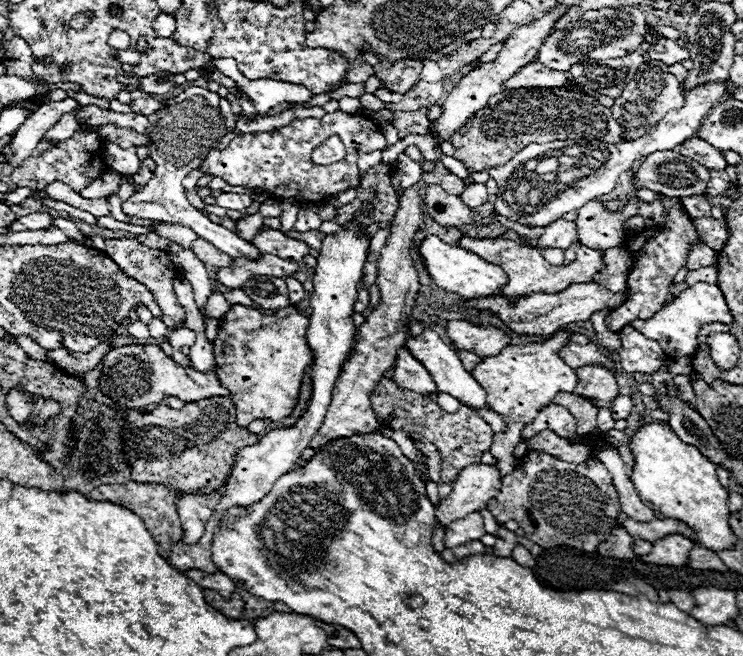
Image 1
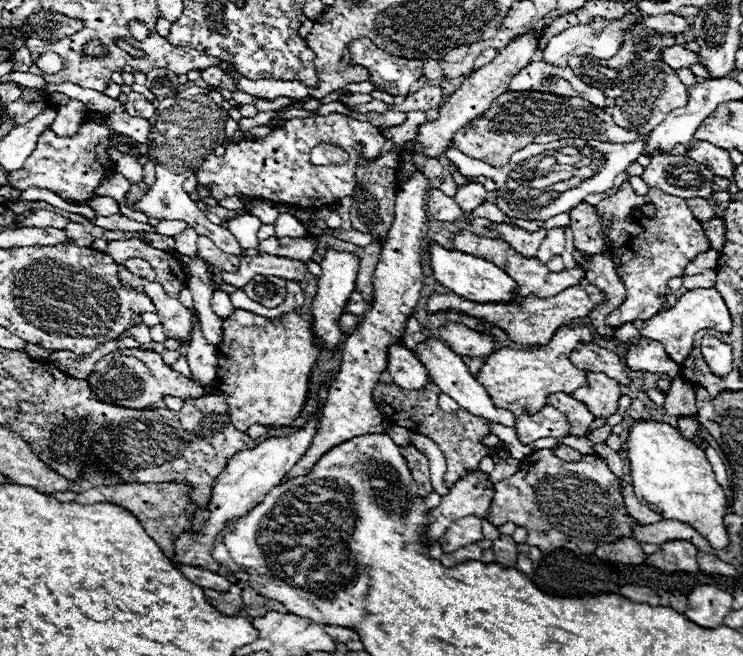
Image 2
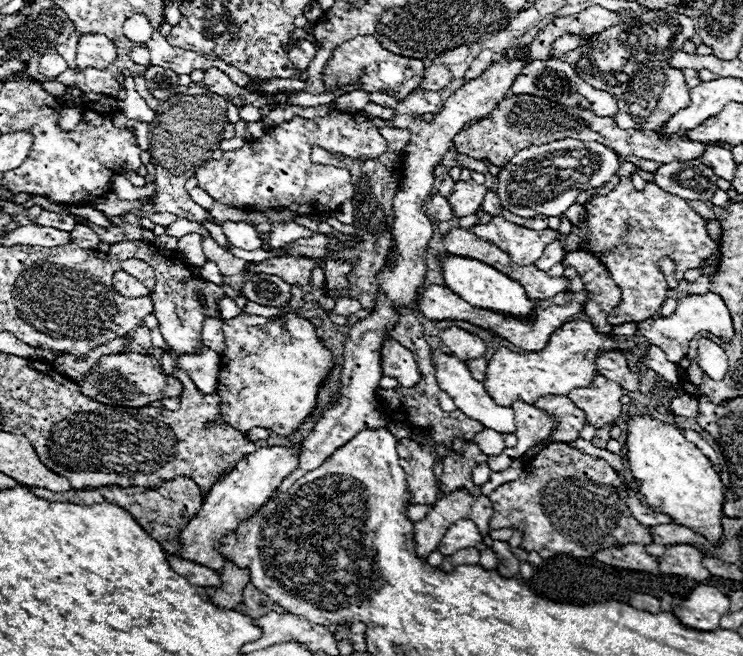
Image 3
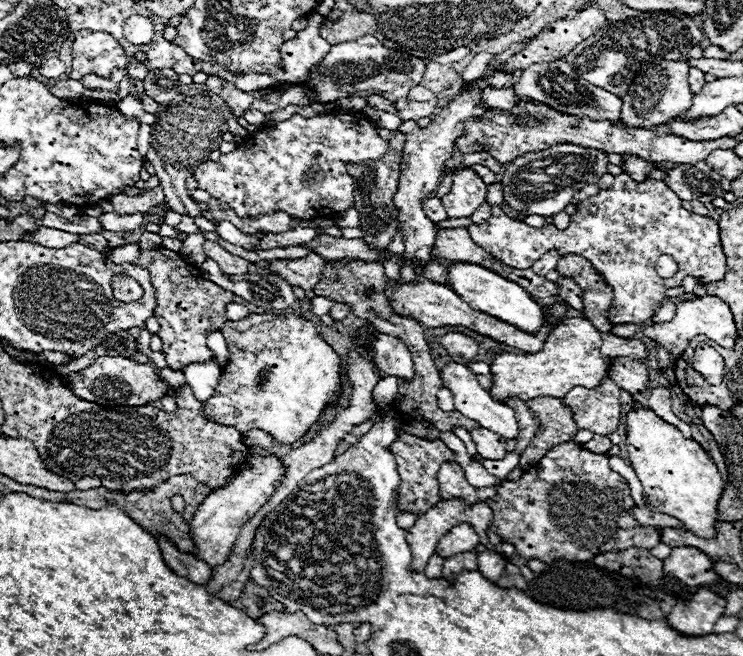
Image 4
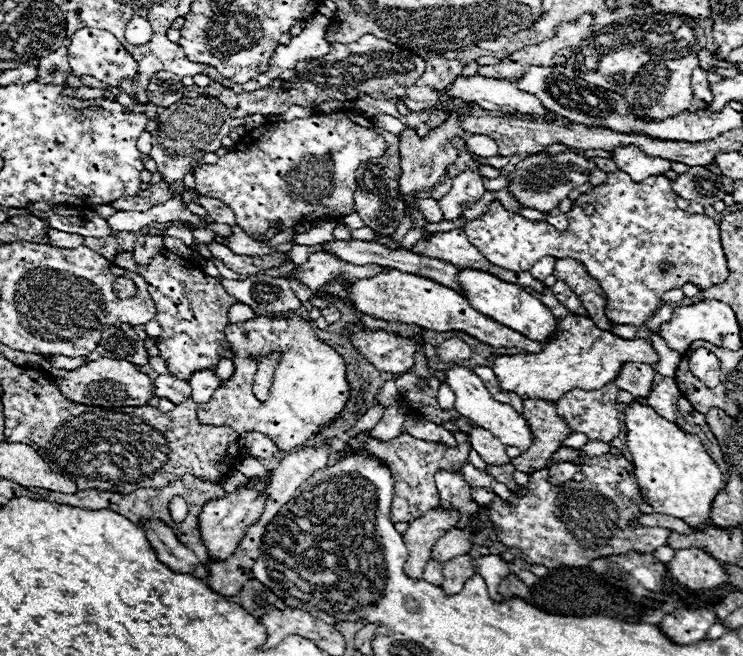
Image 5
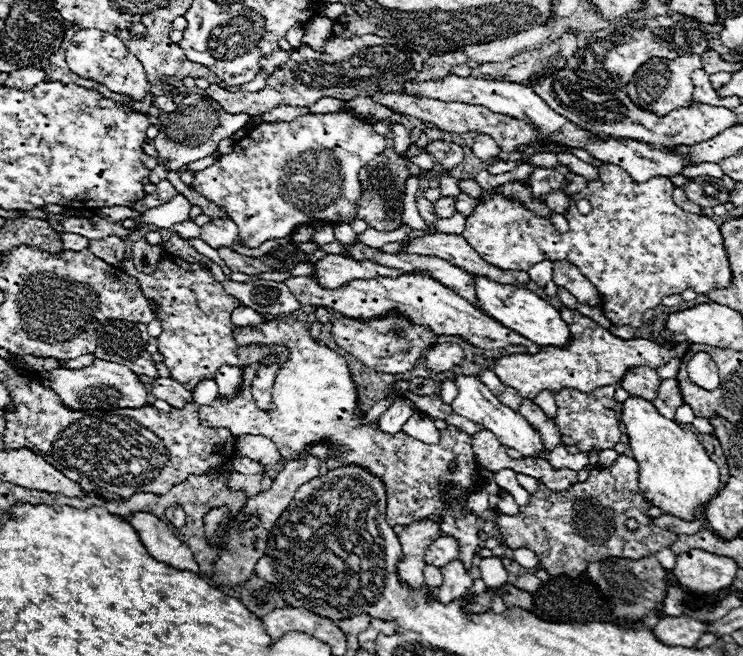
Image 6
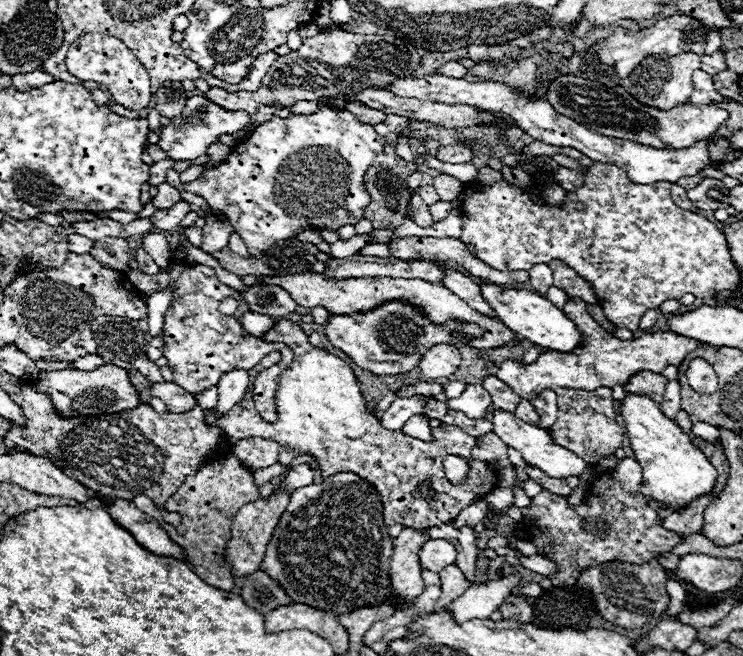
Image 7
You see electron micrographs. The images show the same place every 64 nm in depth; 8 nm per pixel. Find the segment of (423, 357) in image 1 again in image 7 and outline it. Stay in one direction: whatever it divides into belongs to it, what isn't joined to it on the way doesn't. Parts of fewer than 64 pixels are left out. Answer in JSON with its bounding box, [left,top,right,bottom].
[448,384,586,478]

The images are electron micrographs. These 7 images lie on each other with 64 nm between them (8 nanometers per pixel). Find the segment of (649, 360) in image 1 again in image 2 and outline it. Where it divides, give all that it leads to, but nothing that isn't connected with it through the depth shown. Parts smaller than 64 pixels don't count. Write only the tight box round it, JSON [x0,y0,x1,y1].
[614,324,678,380]

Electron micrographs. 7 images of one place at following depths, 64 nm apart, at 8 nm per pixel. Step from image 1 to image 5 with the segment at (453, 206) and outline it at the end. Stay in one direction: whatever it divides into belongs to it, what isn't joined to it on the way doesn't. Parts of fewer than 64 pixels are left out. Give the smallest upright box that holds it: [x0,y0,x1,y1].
[418,198,444,222]

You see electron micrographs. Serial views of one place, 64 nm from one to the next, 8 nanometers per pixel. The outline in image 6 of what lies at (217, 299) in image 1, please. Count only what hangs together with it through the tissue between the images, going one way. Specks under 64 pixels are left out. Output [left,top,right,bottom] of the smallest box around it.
[232,306,264,326]

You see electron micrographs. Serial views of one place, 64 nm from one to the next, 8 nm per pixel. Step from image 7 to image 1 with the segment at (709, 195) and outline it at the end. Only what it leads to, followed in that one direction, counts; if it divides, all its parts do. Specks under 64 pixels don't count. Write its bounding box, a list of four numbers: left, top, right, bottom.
[632,150,708,198]

